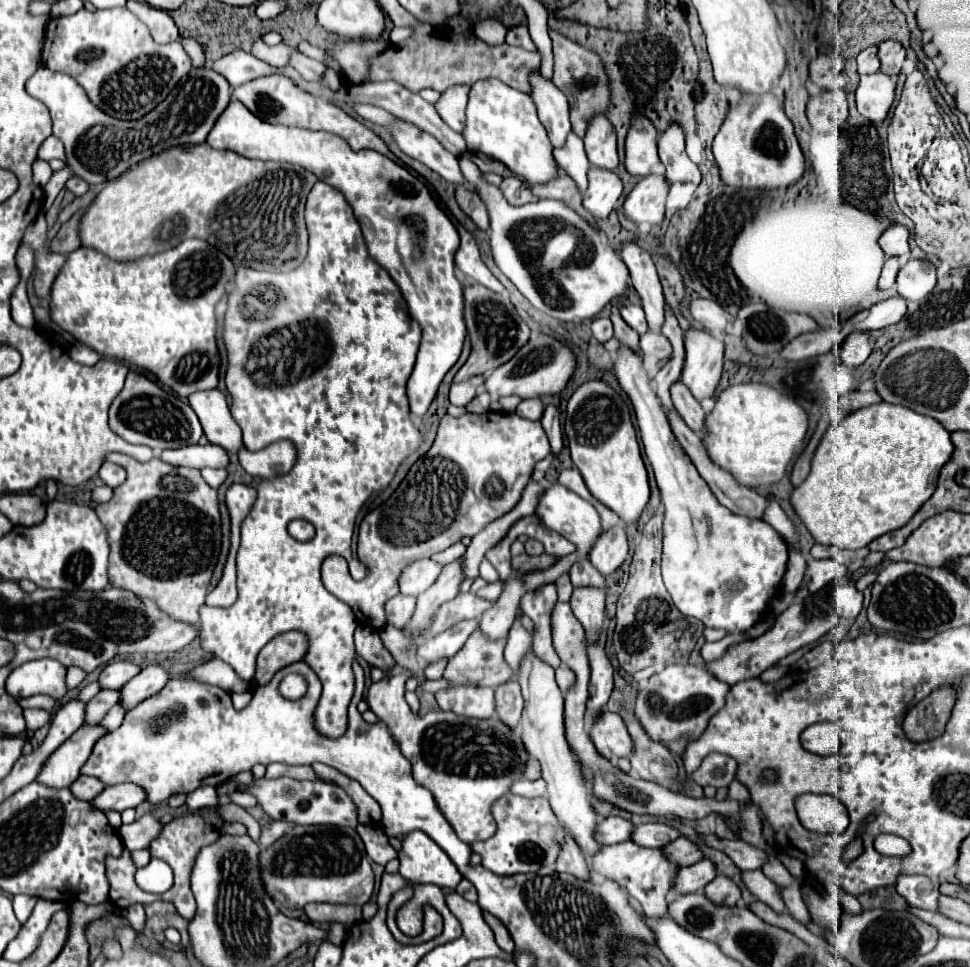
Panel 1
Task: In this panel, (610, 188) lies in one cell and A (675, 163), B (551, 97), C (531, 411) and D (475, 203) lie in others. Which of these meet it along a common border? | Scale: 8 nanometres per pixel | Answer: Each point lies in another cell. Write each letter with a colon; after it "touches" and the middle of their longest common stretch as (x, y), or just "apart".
A: apart
B: apart
C: apart
D: apart

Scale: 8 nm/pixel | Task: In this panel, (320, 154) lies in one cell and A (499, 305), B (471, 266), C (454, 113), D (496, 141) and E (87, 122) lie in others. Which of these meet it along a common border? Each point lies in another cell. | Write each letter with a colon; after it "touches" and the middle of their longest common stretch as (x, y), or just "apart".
A: touches (463, 311)
B: touches (456, 251)
C: apart
D: apart
E: touches (218, 117)

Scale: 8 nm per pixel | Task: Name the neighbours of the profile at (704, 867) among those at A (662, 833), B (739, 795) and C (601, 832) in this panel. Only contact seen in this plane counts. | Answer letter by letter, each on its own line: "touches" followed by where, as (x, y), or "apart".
A: apart
B: apart
C: apart

